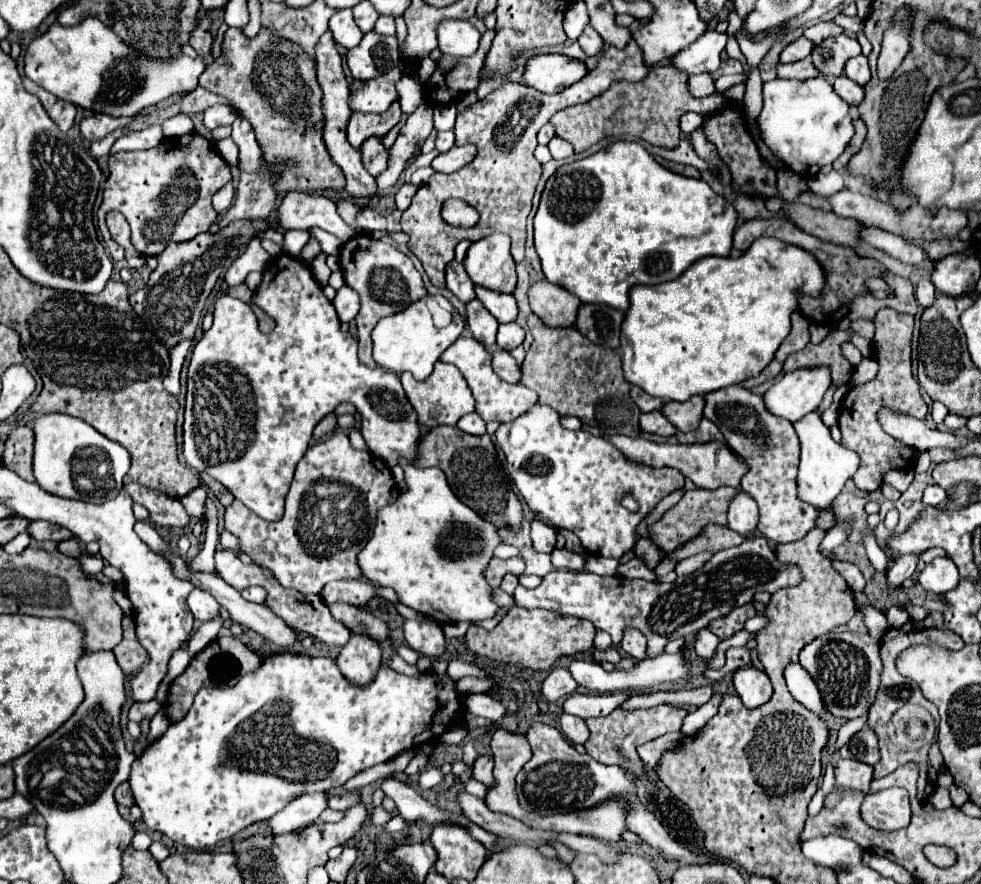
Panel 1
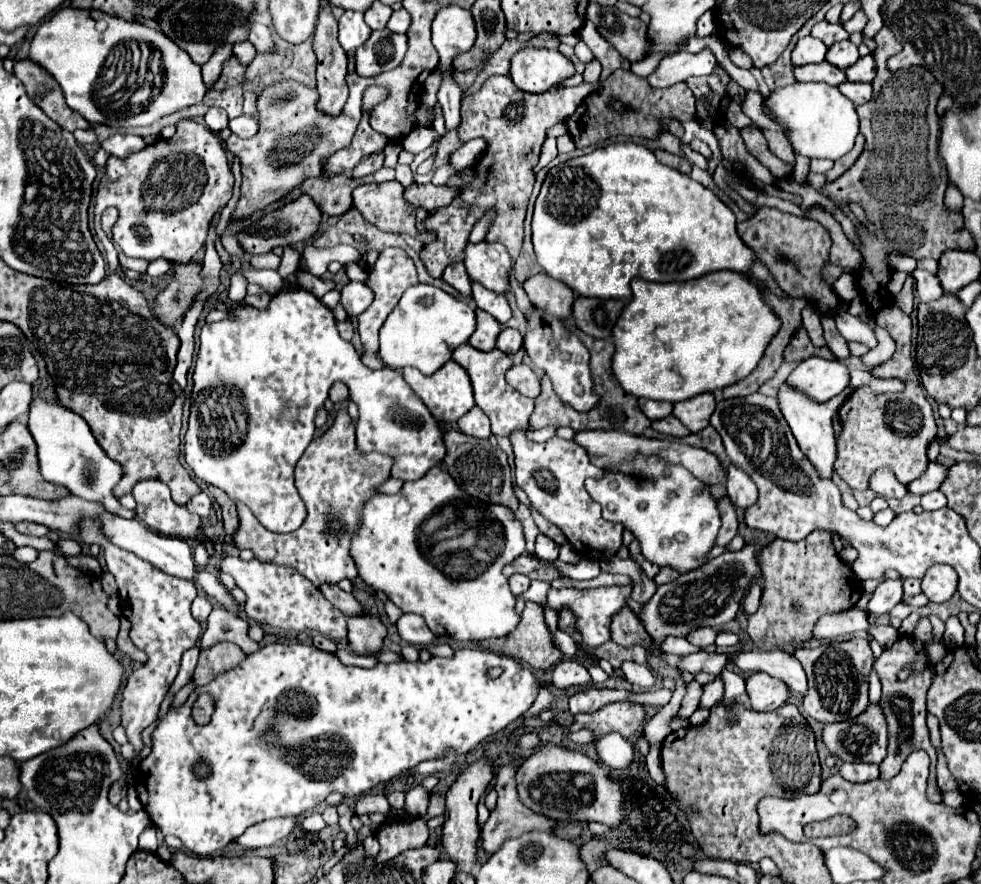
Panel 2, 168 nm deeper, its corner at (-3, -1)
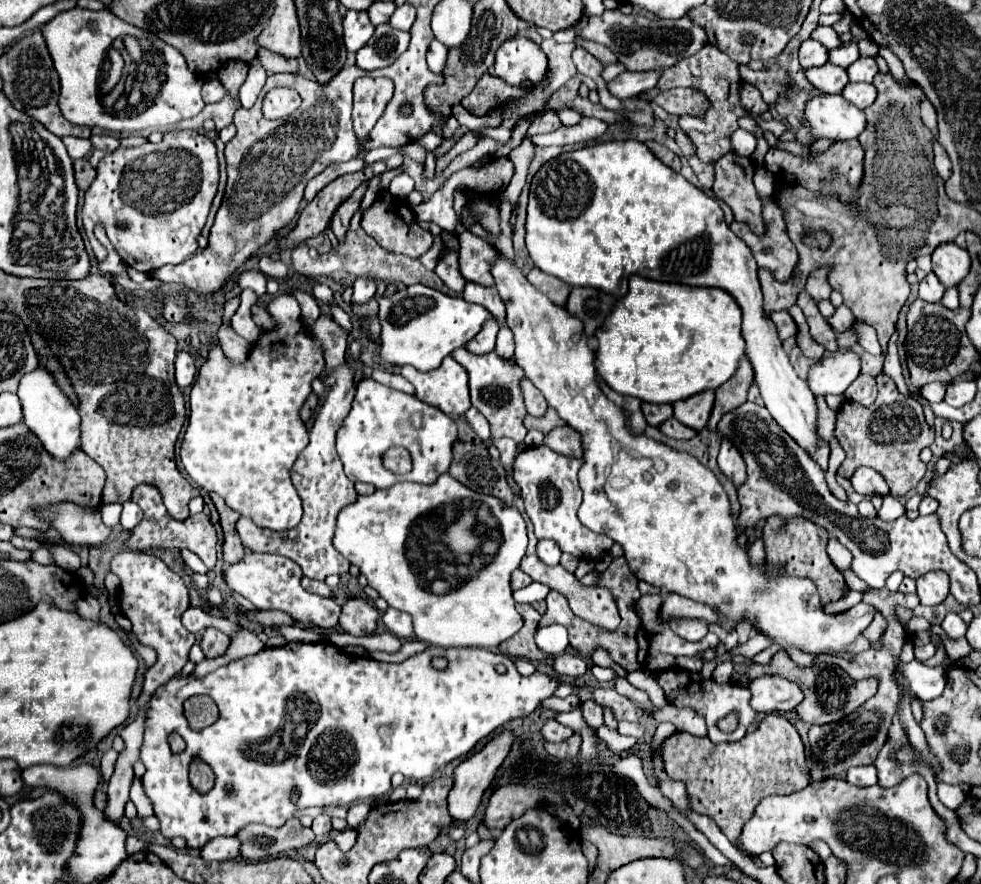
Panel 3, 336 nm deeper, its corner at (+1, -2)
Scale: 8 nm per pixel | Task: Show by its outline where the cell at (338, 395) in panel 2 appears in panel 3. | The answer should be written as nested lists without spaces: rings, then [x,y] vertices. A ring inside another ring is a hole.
[[[321,315],[311,327],[309,333],[323,343],[325,349],[325,371],[335,371],[343,365],[347,353],[347,331],[337,325],[329,315]]]

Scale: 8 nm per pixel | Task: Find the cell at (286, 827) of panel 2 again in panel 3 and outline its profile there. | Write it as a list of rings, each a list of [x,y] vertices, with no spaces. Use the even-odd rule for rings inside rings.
[[[215,837],[215,841],[209,841],[201,855],[205,861],[229,861],[229,859],[241,859],[239,851],[239,837]]]

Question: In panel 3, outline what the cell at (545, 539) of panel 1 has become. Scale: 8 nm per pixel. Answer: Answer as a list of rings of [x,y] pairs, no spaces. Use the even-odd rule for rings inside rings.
[[[541,539],[537,543],[537,557],[545,563],[545,565],[557,565],[559,557],[561,557],[561,549],[555,545],[555,541],[547,541]]]

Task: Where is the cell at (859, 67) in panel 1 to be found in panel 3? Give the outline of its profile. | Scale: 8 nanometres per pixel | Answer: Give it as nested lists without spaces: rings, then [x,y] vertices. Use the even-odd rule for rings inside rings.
[[[859,57],[855,61],[855,65],[847,67],[847,73],[849,73],[849,79],[855,83],[855,81],[865,81],[865,83],[871,83],[873,77],[877,75],[877,63],[875,59],[871,57]]]

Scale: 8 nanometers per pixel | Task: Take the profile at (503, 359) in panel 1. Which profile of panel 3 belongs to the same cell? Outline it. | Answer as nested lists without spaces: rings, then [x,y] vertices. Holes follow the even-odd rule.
[[[523,377],[523,381],[521,381],[521,393],[523,393],[525,407],[531,415],[543,415],[545,413],[547,401],[545,401],[543,393],[527,377]]]

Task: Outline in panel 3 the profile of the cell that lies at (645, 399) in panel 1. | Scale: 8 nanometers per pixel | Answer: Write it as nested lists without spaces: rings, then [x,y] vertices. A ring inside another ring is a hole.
[[[643,403],[643,415],[647,419],[649,425],[659,427],[663,421],[667,421],[669,417],[673,417],[673,407],[671,405],[651,405],[651,403]]]

